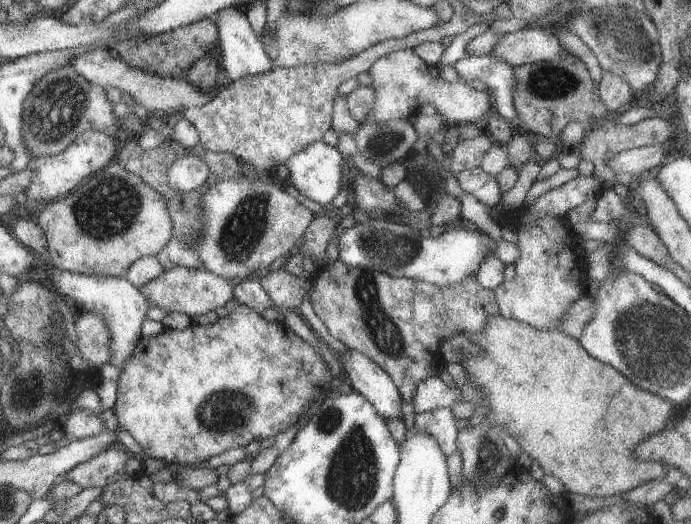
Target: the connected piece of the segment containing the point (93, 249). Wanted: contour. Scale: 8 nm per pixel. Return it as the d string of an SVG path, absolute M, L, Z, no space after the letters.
M115 161L87 176L73 190L37 213L51 264L59 271L122 278L138 258L156 255L171 236L165 201Z

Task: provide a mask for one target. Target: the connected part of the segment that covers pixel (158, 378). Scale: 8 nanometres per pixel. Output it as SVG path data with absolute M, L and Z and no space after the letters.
M230 304L225 317L215 319L208 325L189 323L182 329L162 328L158 334L149 337L140 337L135 344L133 352L124 360L120 366L119 378L116 384L116 399L112 406L112 413L117 419L117 430L123 430L132 436L133 440L141 447L142 454L149 458L162 460L167 464L181 464L187 467L204 465L210 456L221 454L225 450L245 447L253 440L266 440L275 436L278 432L285 430L294 424L305 412L308 405L316 400L321 400L329 394L334 394L333 374L328 366L323 364L321 357L309 344L305 344L299 336L295 336L290 327L282 322L271 322L263 319L261 314L253 312L245 305Z

